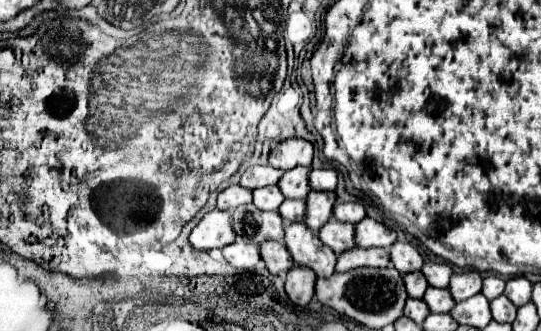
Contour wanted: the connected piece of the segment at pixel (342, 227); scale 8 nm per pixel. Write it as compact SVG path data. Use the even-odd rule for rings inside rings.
M329 219L325 227L319 231L319 239L333 249L333 253L341 255L347 249L355 249L355 227L341 223L337 219Z

